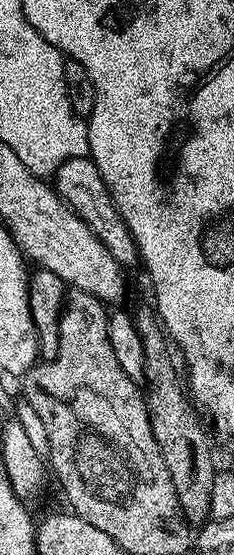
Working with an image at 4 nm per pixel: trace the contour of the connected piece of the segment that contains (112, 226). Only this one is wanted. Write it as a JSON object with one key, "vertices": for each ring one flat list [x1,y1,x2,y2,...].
{"vertices":[[88,155,71,158,67,162,63,162,63,166,57,168,56,180,57,195,73,209,79,219,87,222,89,229,107,246,107,250,111,254,111,258,115,258,115,262,119,262,121,267,126,270,132,269,132,264,136,265,139,260,137,244,131,238,131,230,127,230,115,202,99,174,99,166,95,166,95,162]]}

